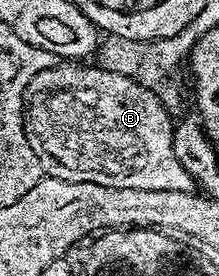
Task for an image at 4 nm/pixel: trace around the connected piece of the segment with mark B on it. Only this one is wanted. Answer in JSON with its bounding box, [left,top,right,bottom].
[23,63,193,192]

